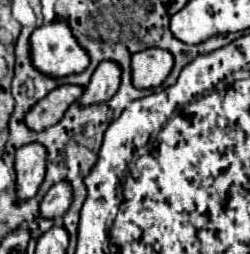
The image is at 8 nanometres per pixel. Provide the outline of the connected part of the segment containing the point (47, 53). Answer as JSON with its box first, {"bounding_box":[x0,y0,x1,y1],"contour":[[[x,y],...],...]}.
{"bounding_box":[30,20,90,78],"contour":[[[54,20],[32,32],[30,60],[38,72],[50,78],[78,74],[86,70],[90,62],[86,50],[82,50],[78,42],[74,42],[70,26],[62,20]]]}

